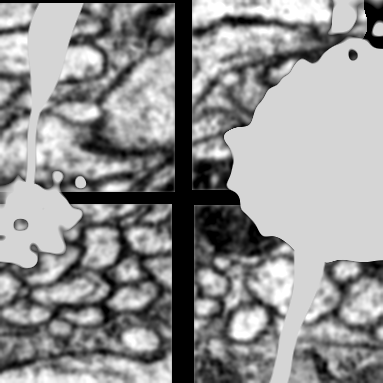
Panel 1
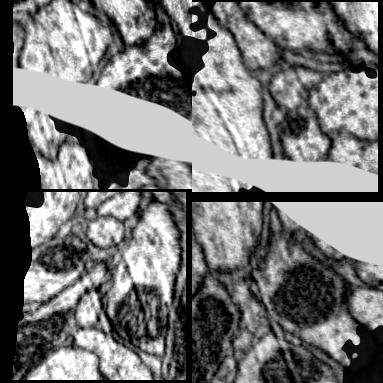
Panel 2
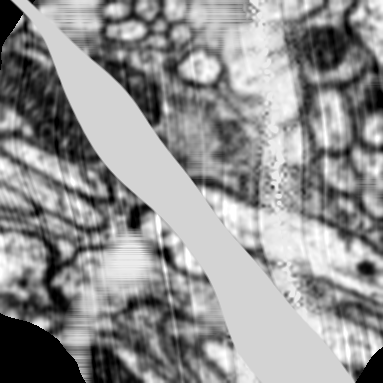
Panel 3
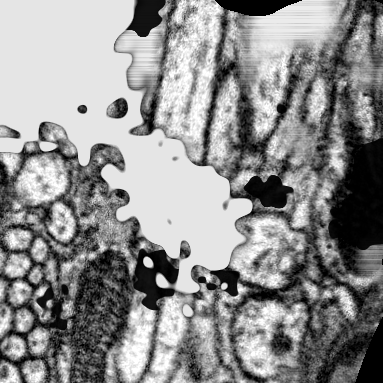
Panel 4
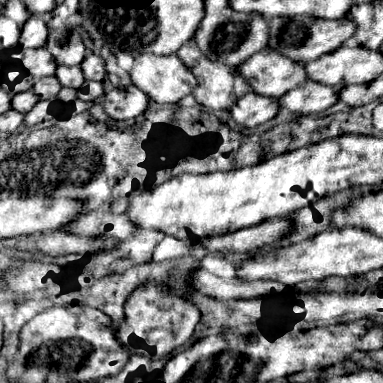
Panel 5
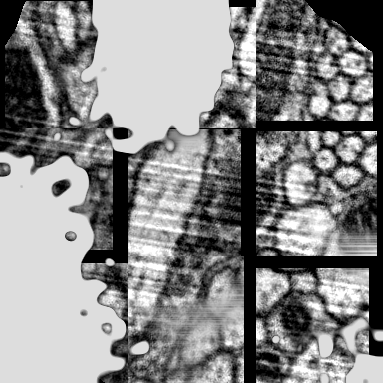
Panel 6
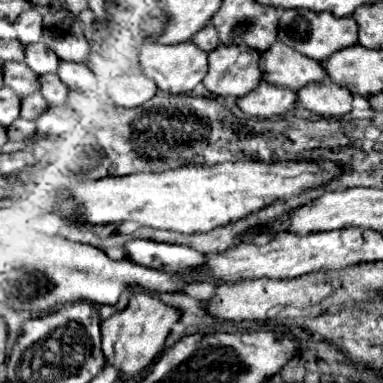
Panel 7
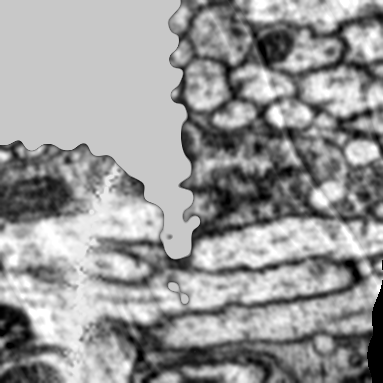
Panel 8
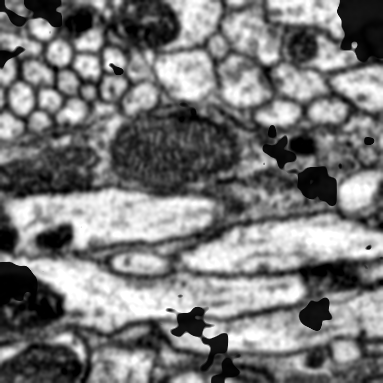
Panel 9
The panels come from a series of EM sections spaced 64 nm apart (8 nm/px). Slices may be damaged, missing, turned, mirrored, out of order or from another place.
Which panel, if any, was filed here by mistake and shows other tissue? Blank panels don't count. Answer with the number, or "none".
2

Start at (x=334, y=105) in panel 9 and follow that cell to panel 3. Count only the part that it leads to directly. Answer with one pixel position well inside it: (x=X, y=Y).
(x=336, y=172)

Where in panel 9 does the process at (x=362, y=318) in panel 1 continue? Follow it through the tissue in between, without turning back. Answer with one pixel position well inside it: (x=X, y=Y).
(x=242, y=85)

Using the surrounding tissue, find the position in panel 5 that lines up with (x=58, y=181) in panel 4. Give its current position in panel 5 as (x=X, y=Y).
(x=159, y=94)

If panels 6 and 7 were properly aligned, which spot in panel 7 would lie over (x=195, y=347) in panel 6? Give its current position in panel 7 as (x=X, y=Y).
(x=327, y=103)

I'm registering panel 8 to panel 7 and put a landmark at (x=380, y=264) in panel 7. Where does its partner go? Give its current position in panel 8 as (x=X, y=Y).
(x=341, y=295)

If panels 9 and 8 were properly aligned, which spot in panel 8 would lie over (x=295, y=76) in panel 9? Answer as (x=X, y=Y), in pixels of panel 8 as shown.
(x=267, y=74)

